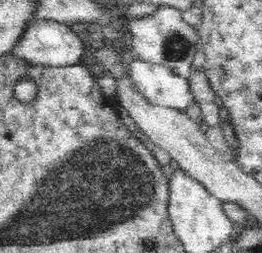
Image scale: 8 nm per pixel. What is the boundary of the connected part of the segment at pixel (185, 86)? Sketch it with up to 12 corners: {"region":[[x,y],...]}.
{"region":[[128,62],[148,101],[197,115],[190,82],[174,69]]}

